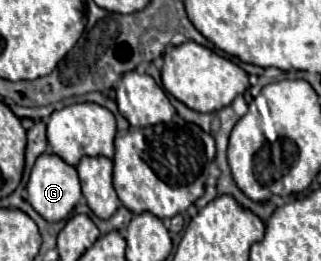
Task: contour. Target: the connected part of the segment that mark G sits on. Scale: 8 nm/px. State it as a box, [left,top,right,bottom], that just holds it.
[27,153,81,223]

